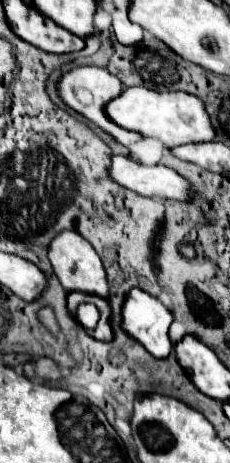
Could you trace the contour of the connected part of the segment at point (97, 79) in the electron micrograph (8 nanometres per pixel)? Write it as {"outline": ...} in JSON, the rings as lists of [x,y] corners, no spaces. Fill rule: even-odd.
{"outline":[[[79,66],[79,68],[73,68],[73,70],[65,72],[59,78],[59,82],[57,82],[57,94],[65,102],[67,108],[75,110],[83,118],[87,118],[89,122],[93,122],[95,126],[99,126],[103,132],[111,134],[119,144],[129,146],[129,144],[133,144],[133,142],[137,142],[137,140],[143,138],[141,134],[135,134],[135,132],[129,132],[129,130],[119,128],[117,124],[113,124],[105,116],[105,104],[109,100],[113,100],[115,96],[121,94],[121,82],[119,82],[119,78],[115,78],[113,74],[109,74],[105,68],[99,68],[99,66]]]}

